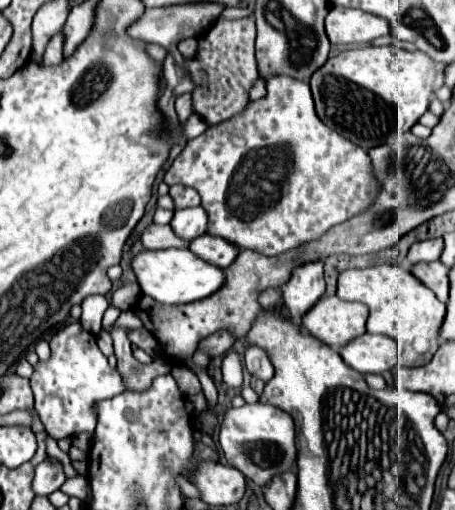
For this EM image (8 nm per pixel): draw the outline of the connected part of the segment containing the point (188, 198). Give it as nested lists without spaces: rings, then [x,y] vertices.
[[[173,185],[169,195],[173,197],[177,209],[185,209],[185,207],[195,207],[199,205],[199,193],[191,187],[183,187],[183,185]]]

